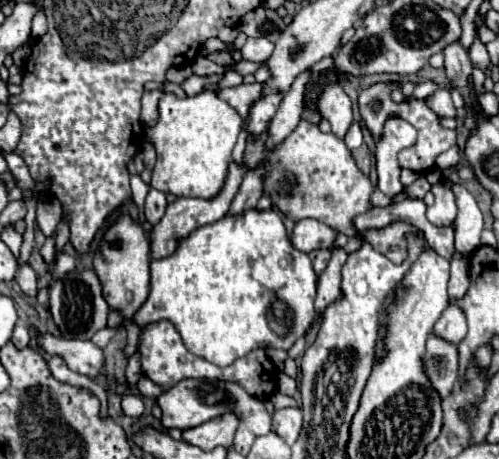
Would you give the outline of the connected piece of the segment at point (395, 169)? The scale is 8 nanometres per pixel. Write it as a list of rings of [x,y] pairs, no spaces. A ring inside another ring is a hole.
[[[394,116],[384,126],[384,136],[376,144],[376,170],[378,188],[386,196],[396,196],[400,192],[400,166],[396,154],[416,142],[416,128],[406,120]]]

